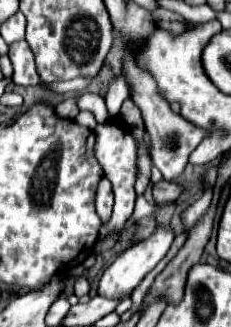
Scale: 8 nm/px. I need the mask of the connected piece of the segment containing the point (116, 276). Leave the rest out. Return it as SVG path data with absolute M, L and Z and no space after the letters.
M157 228L153 236L149 236L147 240L137 242L135 246L131 246L131 248L125 250L123 254L119 254L119 256L115 258L115 262L103 272L103 276L101 276L101 280L99 280L97 294L99 294L101 298L117 300L117 302L131 298L133 290L141 284L141 280L165 258L165 254L167 254L171 242L173 242L173 232L171 232L169 228Z

